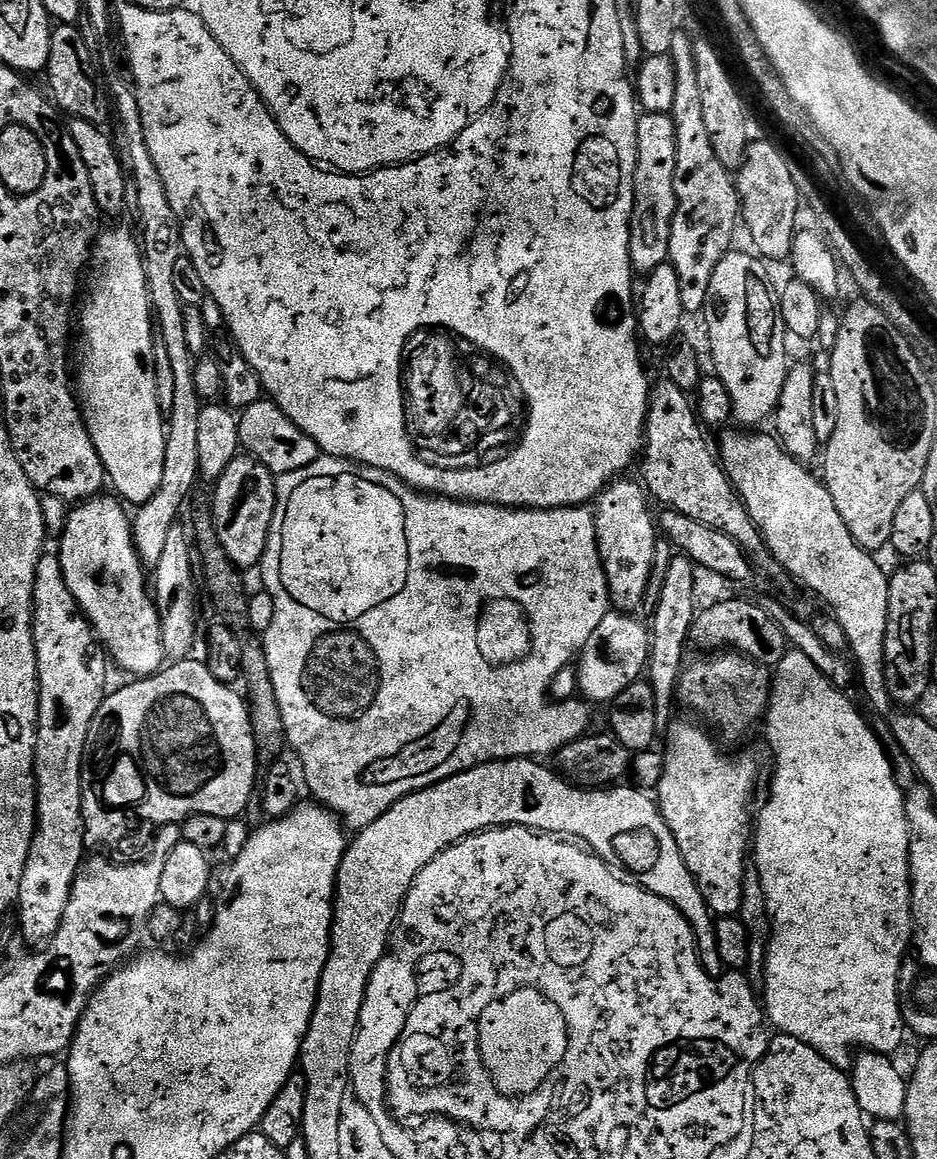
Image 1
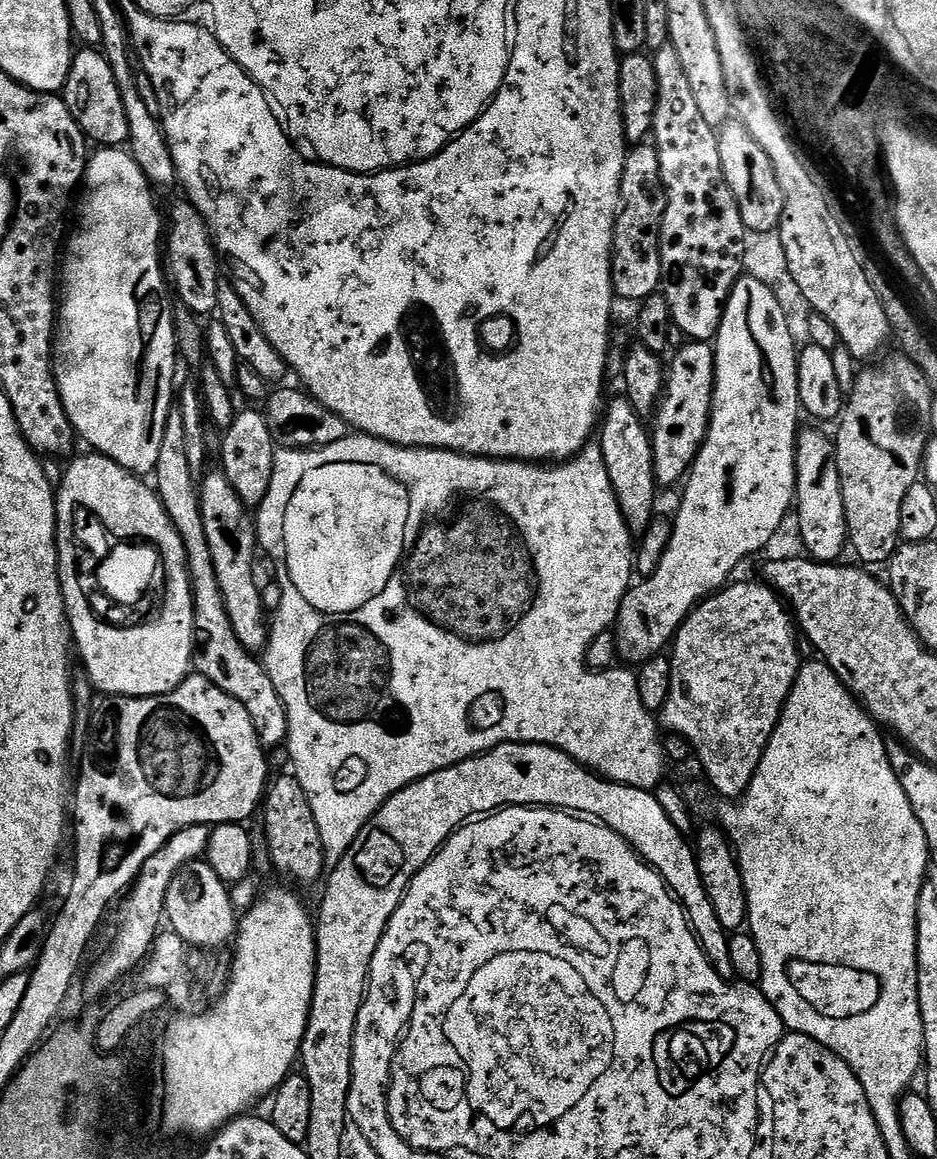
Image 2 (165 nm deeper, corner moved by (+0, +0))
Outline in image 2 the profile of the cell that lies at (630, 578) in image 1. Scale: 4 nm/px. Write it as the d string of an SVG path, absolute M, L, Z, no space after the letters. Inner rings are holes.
M620 396L607 403L604 419L600 426L598 447L603 455L603 462L610 474L616 500L623 512L628 528L634 534L642 534L656 515L656 492L658 485L653 474L653 450L649 429L645 421L636 412L636 408Z

